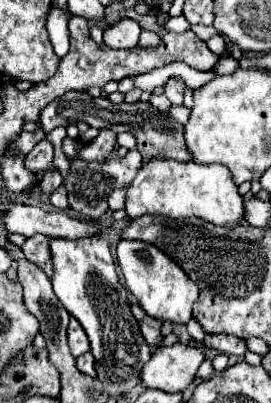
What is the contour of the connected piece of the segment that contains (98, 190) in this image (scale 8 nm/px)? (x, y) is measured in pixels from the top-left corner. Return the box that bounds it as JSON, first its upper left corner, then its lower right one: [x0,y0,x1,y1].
[64,137,142,221]

